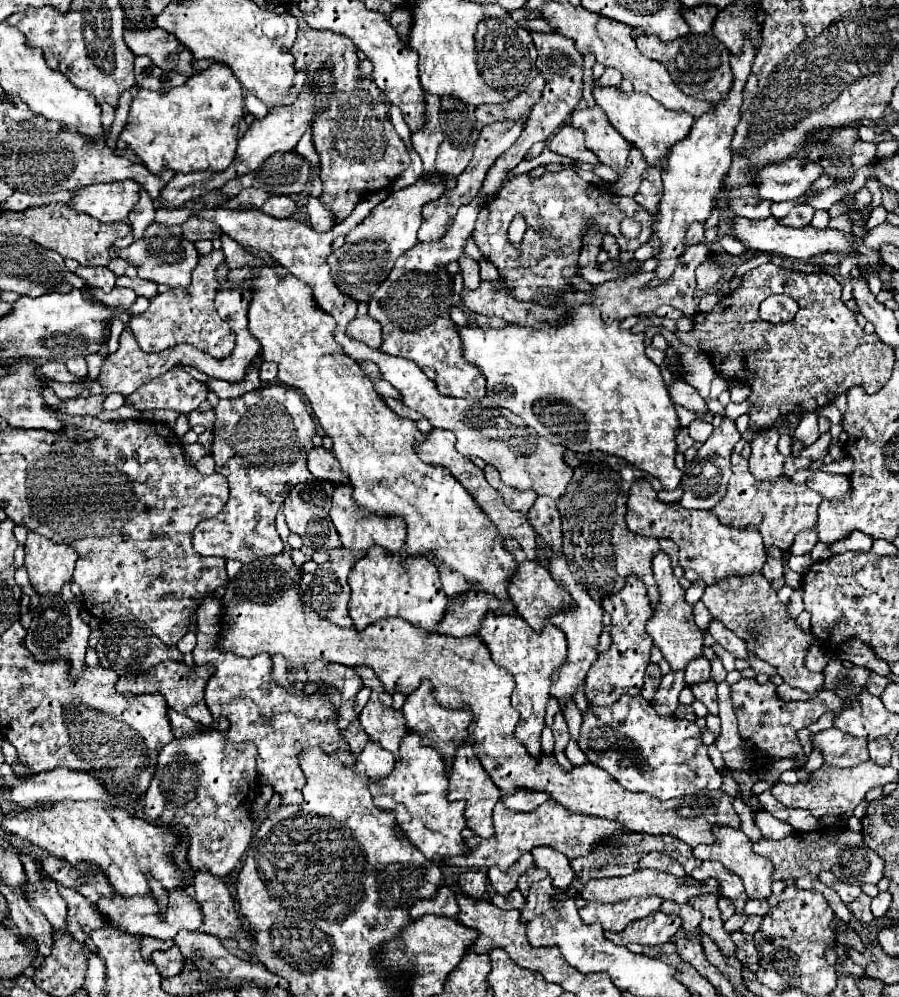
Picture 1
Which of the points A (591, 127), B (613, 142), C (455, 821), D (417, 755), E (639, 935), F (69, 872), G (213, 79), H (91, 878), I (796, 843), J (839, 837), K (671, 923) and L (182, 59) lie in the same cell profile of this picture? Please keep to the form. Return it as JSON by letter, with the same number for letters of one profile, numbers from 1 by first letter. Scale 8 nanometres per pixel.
{"A":1,"B":1,"C":2,"D":2,"E":3,"F":4,"G":5,"H":4,"I":6,"J":6,"K":3,"L":7}

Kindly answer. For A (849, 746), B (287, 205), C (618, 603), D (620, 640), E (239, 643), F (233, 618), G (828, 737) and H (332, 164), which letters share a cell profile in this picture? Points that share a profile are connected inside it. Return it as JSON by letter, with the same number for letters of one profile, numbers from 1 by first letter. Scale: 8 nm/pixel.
{"A":1,"B":2,"C":3,"D":3,"E":4,"F":4,"G":1,"H":5}

